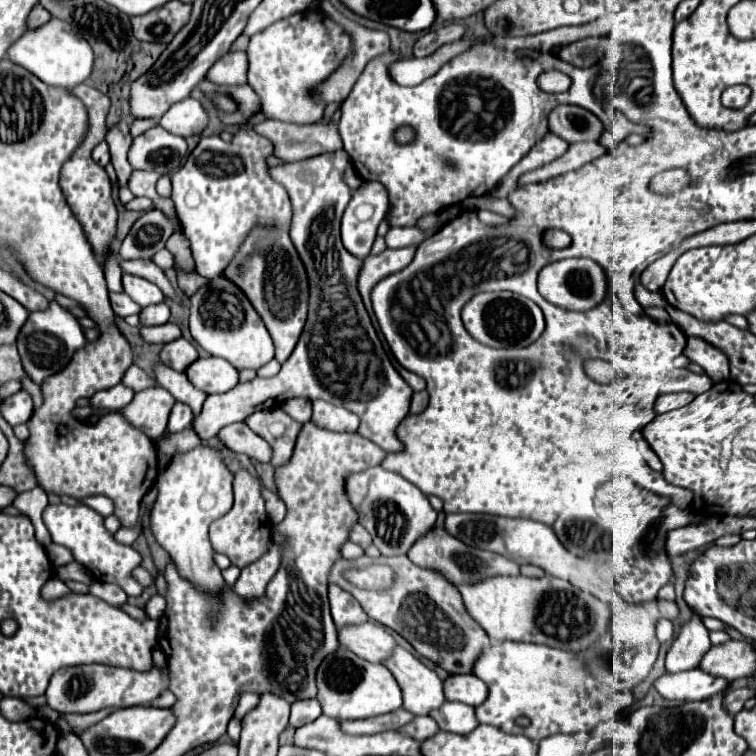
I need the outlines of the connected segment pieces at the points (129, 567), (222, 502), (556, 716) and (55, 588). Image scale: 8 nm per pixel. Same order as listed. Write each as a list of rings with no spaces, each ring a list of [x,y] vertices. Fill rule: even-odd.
[[[57,503],[57,505],[49,505],[43,511],[43,521],[51,533],[51,539],[57,545],[67,547],[73,553],[73,559],[81,565],[85,565],[93,577],[97,581],[105,581],[105,583],[115,583],[121,589],[127,591],[129,597],[139,597],[143,593],[141,583],[133,577],[133,569],[137,569],[141,565],[141,555],[129,547],[129,545],[121,545],[115,541],[115,537],[105,529],[103,525],[103,517],[93,511],[87,505],[65,505],[65,503]]]
[[[201,443],[187,453],[173,455],[167,469],[157,479],[159,495],[151,509],[151,531],[161,547],[169,551],[179,573],[195,583],[205,593],[215,593],[223,587],[221,569],[213,561],[213,547],[207,535],[211,521],[229,513],[233,507],[233,473],[223,463],[223,453],[217,445]]]
[[[501,641],[481,651],[473,665],[473,673],[489,687],[487,701],[475,707],[479,723],[499,727],[505,733],[541,741],[555,733],[591,731],[603,721],[603,709],[591,705],[585,697],[585,693],[595,687],[595,679],[575,653],[537,643]],[[519,717],[527,717],[531,723],[519,727]]]
[[[51,577],[41,589],[41,597],[45,601],[55,601],[55,599],[61,599],[61,597],[67,597],[67,595],[71,595],[71,589],[57,577]]]

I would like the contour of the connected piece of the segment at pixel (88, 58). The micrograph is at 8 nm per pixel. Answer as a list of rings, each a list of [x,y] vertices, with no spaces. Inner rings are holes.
[[[51,19],[51,23],[45,23],[39,29],[27,31],[21,35],[11,47],[9,47],[9,59],[27,71],[31,71],[35,77],[39,77],[43,83],[63,89],[73,89],[81,85],[93,71],[93,49],[91,45],[71,31],[71,27],[65,27],[65,21]]]

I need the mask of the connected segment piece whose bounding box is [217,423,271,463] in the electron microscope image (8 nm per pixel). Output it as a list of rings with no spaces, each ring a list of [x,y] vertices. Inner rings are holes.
[[[231,423],[219,431],[221,445],[235,453],[245,453],[259,463],[271,463],[271,445],[255,435],[245,423]]]

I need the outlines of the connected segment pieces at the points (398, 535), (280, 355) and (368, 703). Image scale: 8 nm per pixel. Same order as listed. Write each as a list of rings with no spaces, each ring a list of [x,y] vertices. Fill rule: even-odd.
[[[375,465],[367,471],[351,473],[345,481],[345,491],[349,503],[355,507],[359,515],[359,523],[371,533],[373,543],[383,555],[401,555],[407,553],[409,547],[419,539],[419,535],[427,533],[438,517],[438,512],[427,501],[427,495],[421,493],[413,483],[403,479],[393,471],[385,471],[385,467]]]
[[[255,229],[239,249],[235,259],[225,269],[225,277],[229,277],[235,285],[239,285],[243,293],[249,297],[249,301],[253,303],[253,307],[257,309],[257,313],[261,315],[265,327],[273,337],[275,359],[283,363],[299,341],[309,309],[309,279],[303,261],[299,261],[299,255],[289,235]]]
[[[345,647],[337,649],[319,665],[317,687],[317,701],[321,703],[323,713],[339,721],[377,717],[403,707],[403,691],[391,671],[387,671],[385,665],[375,665],[365,659],[359,659]]]

